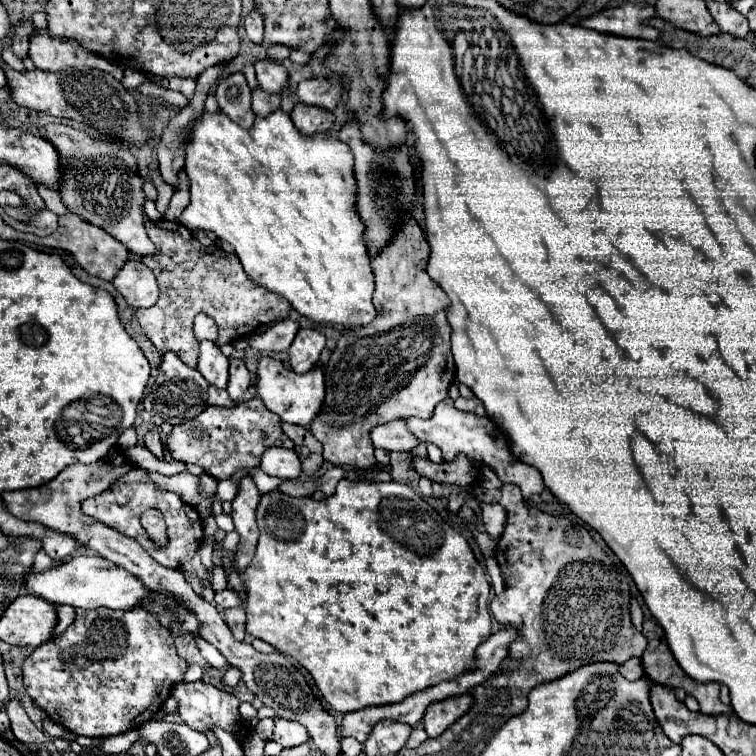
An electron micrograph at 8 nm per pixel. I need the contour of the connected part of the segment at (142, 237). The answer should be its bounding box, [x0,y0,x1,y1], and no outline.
[41,123,157,257]

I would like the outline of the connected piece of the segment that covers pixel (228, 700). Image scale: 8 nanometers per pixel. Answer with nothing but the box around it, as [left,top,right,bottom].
[171,681,243,739]

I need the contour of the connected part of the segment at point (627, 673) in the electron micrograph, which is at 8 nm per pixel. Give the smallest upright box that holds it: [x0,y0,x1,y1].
[621,659,643,681]

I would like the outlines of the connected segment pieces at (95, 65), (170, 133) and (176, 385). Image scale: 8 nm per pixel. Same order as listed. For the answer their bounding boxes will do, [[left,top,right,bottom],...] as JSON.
[[29,31,123,81],[157,65,223,189],[143,353,209,427]]

